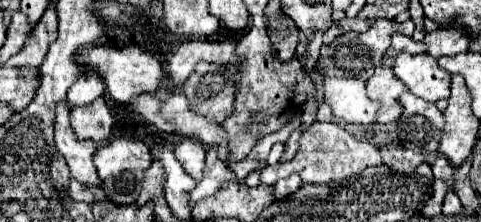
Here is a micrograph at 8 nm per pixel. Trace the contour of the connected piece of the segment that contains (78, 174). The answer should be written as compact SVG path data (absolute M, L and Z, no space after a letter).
M66 104L56 108L56 124L54 124L54 144L56 150L64 156L70 178L78 180L84 186L98 186L100 178L94 166L94 152L96 144L92 140L78 140L72 126L70 126L70 110Z

